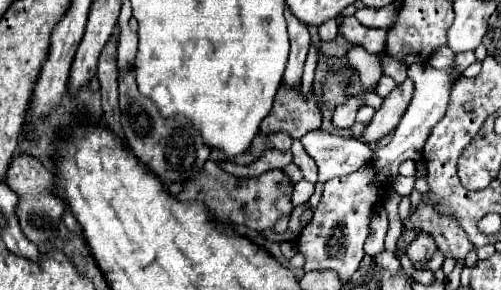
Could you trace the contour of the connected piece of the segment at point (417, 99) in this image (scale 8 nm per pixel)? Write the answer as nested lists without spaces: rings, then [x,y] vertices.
[[[466,51],[466,53],[454,53],[454,65],[448,71],[440,71],[440,69],[434,69],[434,67],[424,65],[424,63],[412,63],[412,67],[408,67],[408,77],[414,81],[412,101],[410,101],[406,113],[402,115],[402,119],[400,119],[396,131],[394,131],[394,139],[386,147],[374,149],[374,169],[376,169],[376,179],[380,183],[386,183],[386,181],[394,179],[398,175],[398,167],[404,159],[420,161],[422,147],[424,147],[432,127],[444,117],[444,111],[448,109],[452,85],[456,83],[456,79],[460,79],[464,69],[468,65],[472,65],[474,61],[476,61],[474,53]]]

